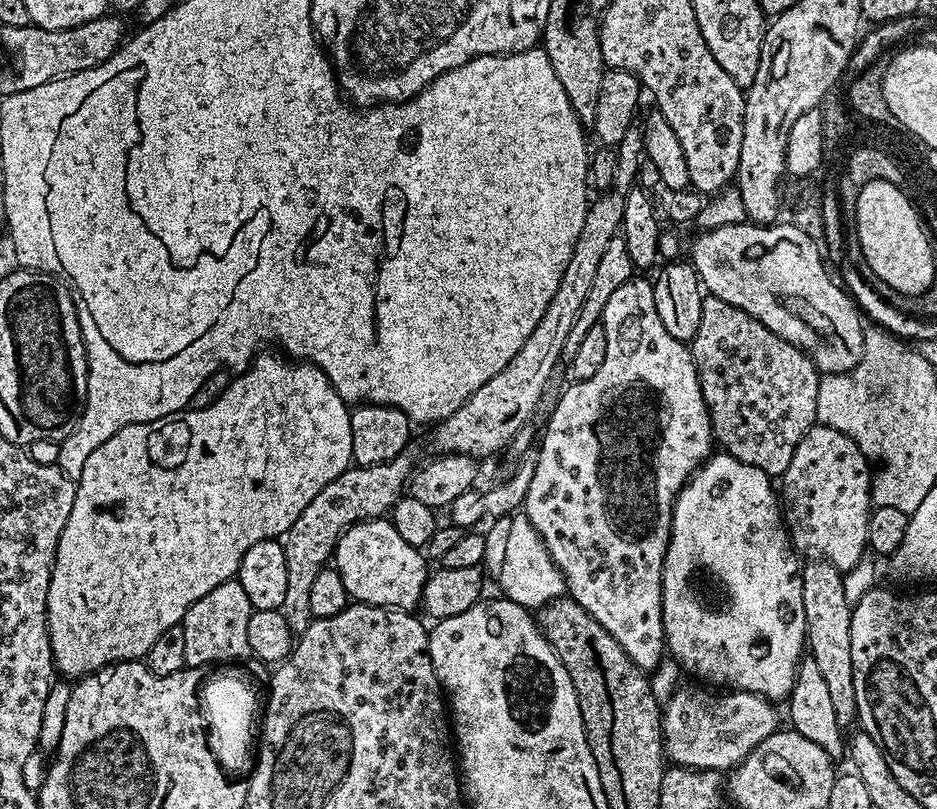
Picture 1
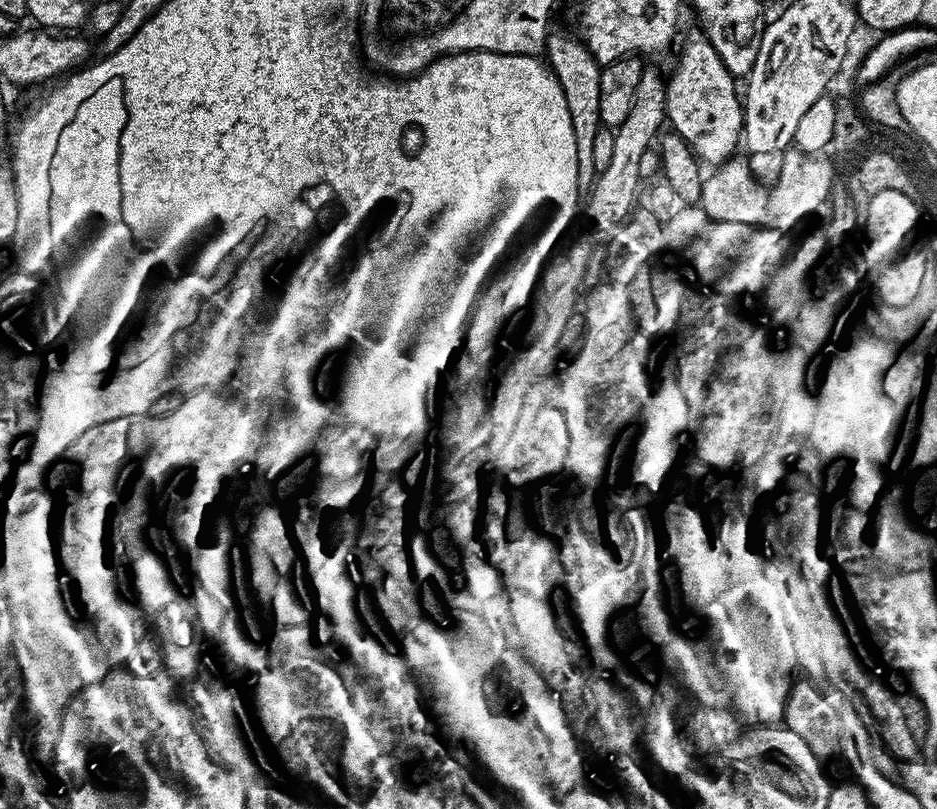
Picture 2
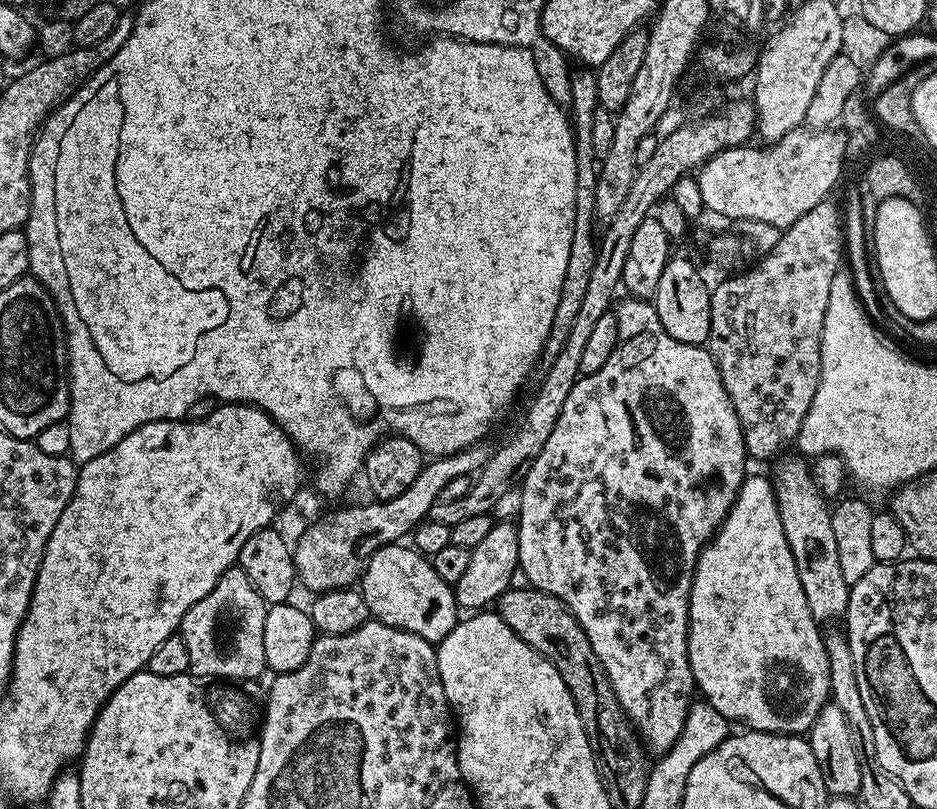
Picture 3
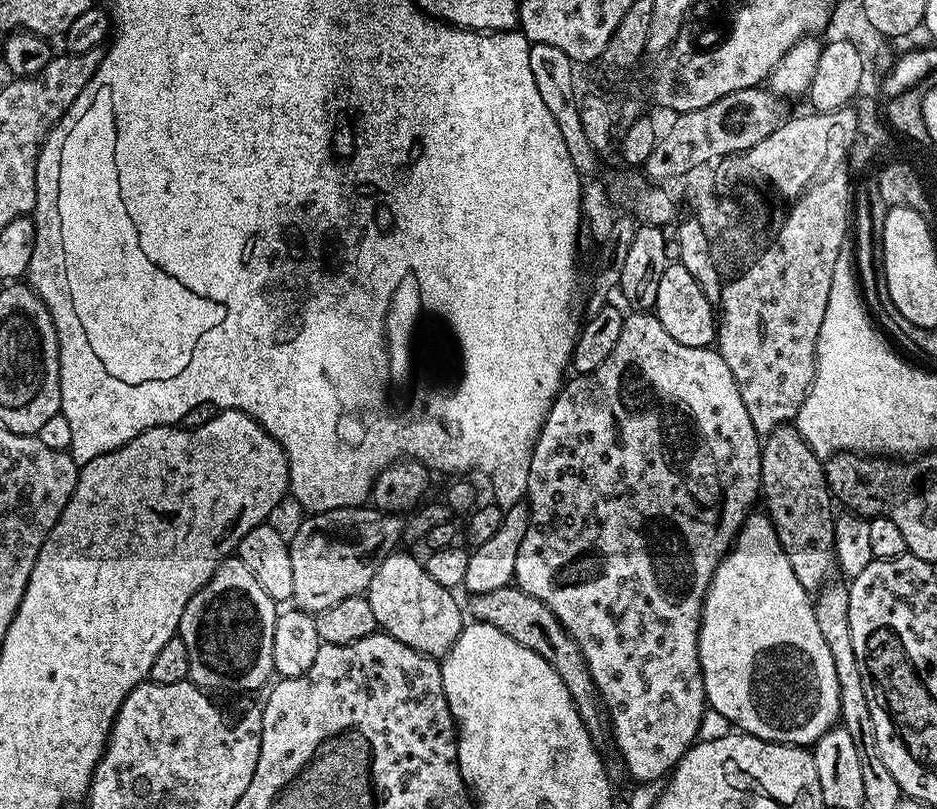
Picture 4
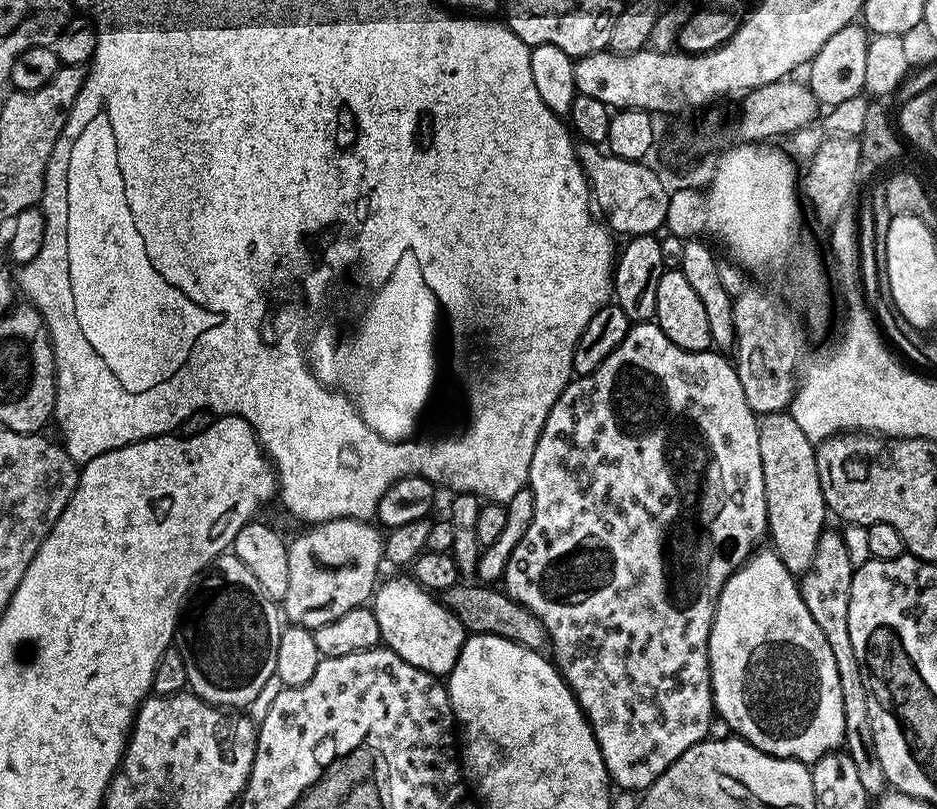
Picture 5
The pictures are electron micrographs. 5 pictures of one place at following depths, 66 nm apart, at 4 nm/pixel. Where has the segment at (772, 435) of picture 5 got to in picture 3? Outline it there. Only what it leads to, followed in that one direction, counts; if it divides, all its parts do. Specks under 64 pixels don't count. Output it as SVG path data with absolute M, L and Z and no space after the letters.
M800 454L788 455L781 455L771 465L770 479L778 502L778 514L782 518L782 530L786 534L790 554L794 554L798 582L802 582L802 594L806 594L810 614L815 620L825 622L836 620L839 616L841 619L848 611L850 586L842 578L841 563L838 562L837 543L834 542L831 525L832 508L816 484L809 461Z

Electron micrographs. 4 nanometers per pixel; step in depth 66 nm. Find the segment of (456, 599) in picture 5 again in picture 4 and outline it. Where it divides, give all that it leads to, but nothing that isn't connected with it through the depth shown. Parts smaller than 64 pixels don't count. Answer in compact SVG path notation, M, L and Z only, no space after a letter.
M509 586L490 590L488 594L469 595L466 600L466 612L473 621L494 626L494 630L502 630L502 634L510 634L514 642L526 646L526 650L534 650L546 662L550 662L552 669L562 678L566 690L570 690L572 701L576 703L578 714L590 734L590 738L596 747L601 750L613 747L612 734L608 722L608 714L604 710L604 702L600 699L598 690L590 678L590 670L582 658L582 650L578 650L578 642L570 638L570 634L558 622L556 615L546 606L546 602L538 602L530 594L526 594L520 588Z

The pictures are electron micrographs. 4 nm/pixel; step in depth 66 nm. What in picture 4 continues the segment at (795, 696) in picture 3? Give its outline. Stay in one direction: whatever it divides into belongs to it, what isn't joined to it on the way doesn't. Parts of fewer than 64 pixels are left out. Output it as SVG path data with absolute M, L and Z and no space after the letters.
M753 511L744 520L740 533L726 555L720 559L720 565L714 570L710 586L704 595L704 609L700 619L698 634L698 658L702 666L704 679L704 699L707 707L729 720L732 726L750 736L757 736L775 744L799 744L801 746L815 745L840 720L840 691L838 690L838 674L834 670L834 657L826 647L826 638L822 638L822 630L818 630L818 618L814 607L813 597L804 589L802 582L794 578L794 570L790 567L790 558L786 558L786 550L776 537L772 519L763 511Z

